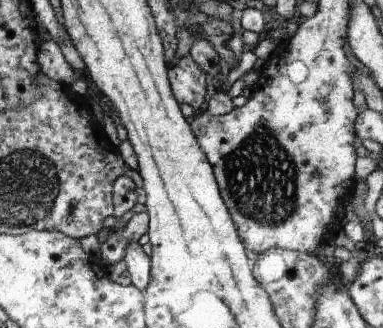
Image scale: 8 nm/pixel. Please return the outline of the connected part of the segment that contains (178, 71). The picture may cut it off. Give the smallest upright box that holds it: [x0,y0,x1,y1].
[171,54,206,109]

